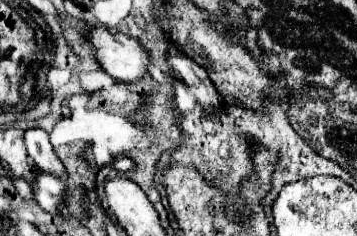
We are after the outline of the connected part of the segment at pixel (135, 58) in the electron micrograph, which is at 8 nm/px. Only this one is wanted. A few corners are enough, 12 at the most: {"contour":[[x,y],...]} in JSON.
{"contour":[[93,28],[103,70],[139,82],[151,54],[137,38]]}

